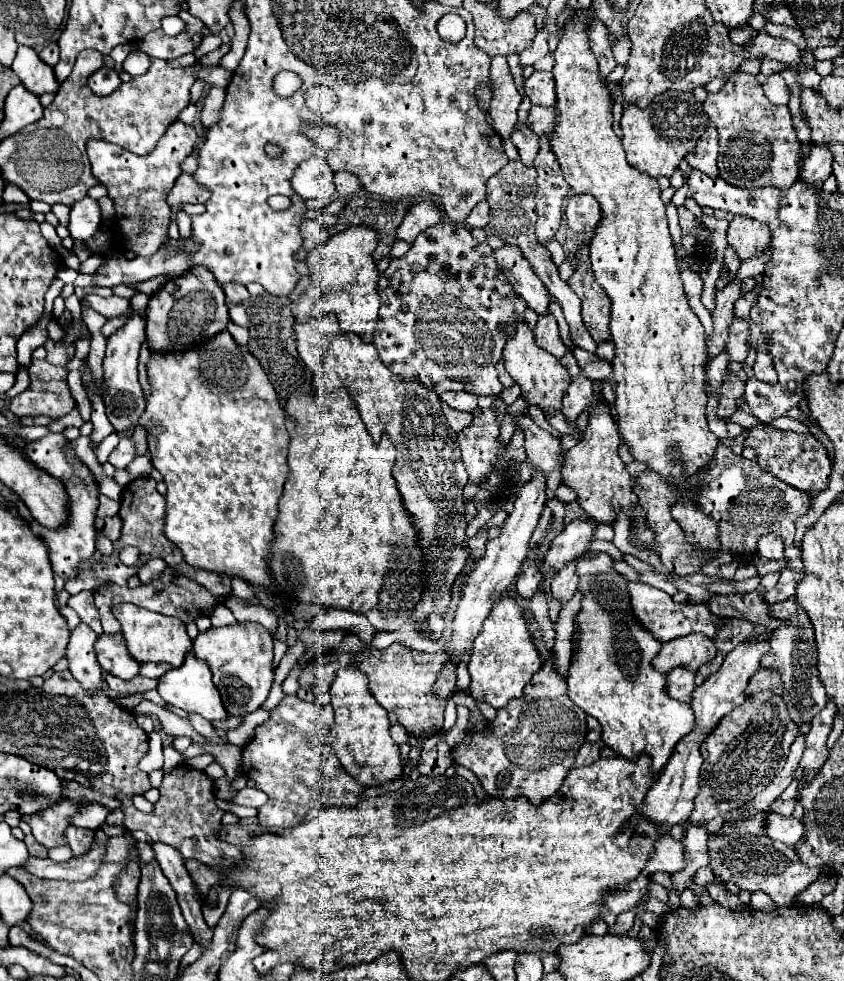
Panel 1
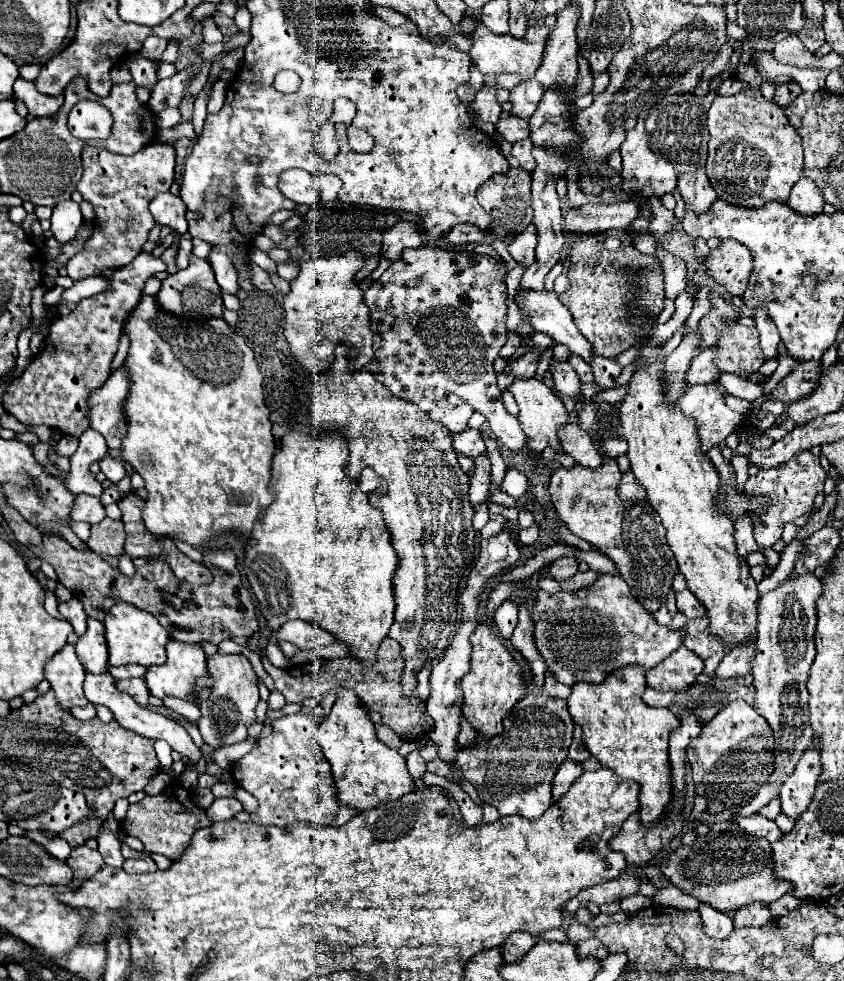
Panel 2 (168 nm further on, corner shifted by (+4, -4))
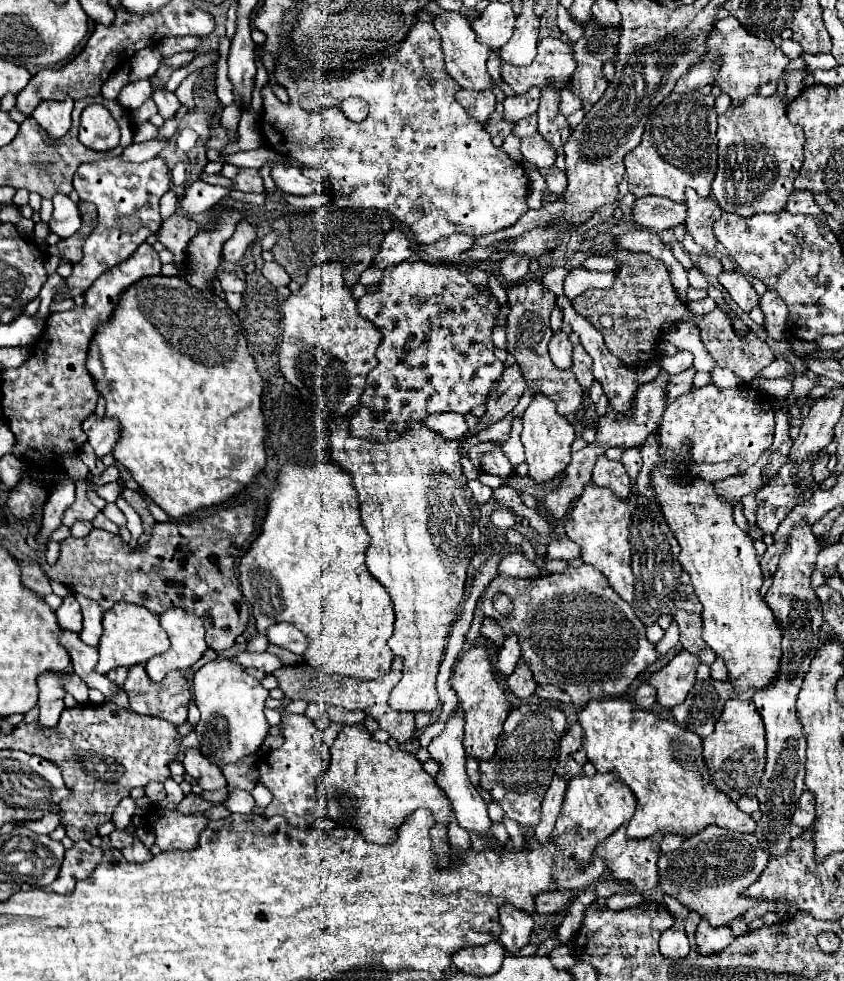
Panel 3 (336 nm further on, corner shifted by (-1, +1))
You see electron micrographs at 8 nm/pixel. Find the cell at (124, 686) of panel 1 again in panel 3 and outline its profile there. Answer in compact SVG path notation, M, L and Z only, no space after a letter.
M132 665L128 669L126 681L124 681L124 691L128 693L128 703L130 709L134 709L138 715L150 715L150 717L160 717L172 725L182 725L186 721L186 711L188 711L188 701L190 701L190 685L188 679L184 677L182 671L170 671L168 677L160 683L154 683L148 673L144 671L144 665Z

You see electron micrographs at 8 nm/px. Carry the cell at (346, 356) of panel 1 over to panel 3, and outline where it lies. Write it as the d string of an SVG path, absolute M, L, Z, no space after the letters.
M346 415L346 419L332 419L332 461L350 473L352 487L358 491L362 523L372 537L366 553L366 567L388 591L396 613L394 635L388 639L388 645L394 657L402 659L402 679L392 689L388 705L394 711L408 713L436 711L438 665L464 599L468 565L482 547L494 549L494 543L482 543L480 539L480 505L466 485L468 479L460 471L460 447L456 441L434 435L434 431L424 427L424 423L412 423L410 431L386 443L358 439L350 435L348 419L350 415Z

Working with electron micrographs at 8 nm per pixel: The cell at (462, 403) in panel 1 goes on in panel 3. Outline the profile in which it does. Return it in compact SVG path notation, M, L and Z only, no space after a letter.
M442 413L442 415L428 415L424 425L430 427L434 433L442 435L444 439L460 439L468 431L468 425L462 415L458 413Z

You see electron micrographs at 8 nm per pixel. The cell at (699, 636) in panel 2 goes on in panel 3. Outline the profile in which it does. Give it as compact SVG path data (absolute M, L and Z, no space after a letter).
M676 611L674 613L674 621L680 627L680 641L682 647L694 655L700 657L702 663L710 665L716 655L714 651L710 651L710 647L706 647L706 643L702 641L702 619L698 613L688 613L688 611Z

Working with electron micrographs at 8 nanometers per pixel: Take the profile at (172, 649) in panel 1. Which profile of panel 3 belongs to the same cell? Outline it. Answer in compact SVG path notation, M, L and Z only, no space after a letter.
M116 603L110 611L104 613L102 619L102 637L98 643L98 665L94 671L98 673L108 673L114 667L132 667L138 663L146 663L150 657L166 651L166 647L170 647L168 635L166 631L160 627L158 617L154 613L150 613L146 607L138 607L138 605L130 605L130 603Z

